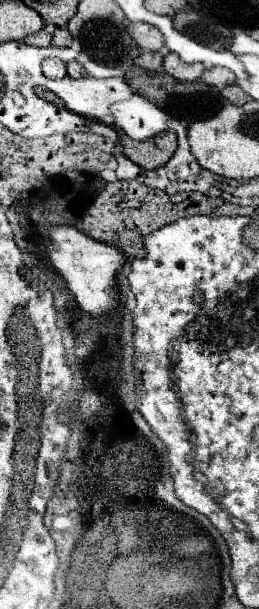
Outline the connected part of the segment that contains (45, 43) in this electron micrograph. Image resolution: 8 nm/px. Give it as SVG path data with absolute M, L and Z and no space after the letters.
M41 29L41 31L25 37L25 43L33 45L33 47L49 47L51 45L51 33L49 33L49 29Z

